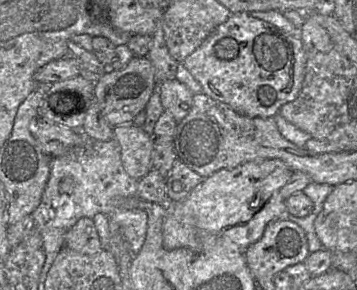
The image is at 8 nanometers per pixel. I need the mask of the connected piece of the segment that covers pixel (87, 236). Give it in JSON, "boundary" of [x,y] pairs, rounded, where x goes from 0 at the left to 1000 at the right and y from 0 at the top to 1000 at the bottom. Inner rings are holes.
{"boundary":[[[244,748],[221,755],[182,807],[179,852],[238,879],[283,869],[280,821],[261,759]]]}

